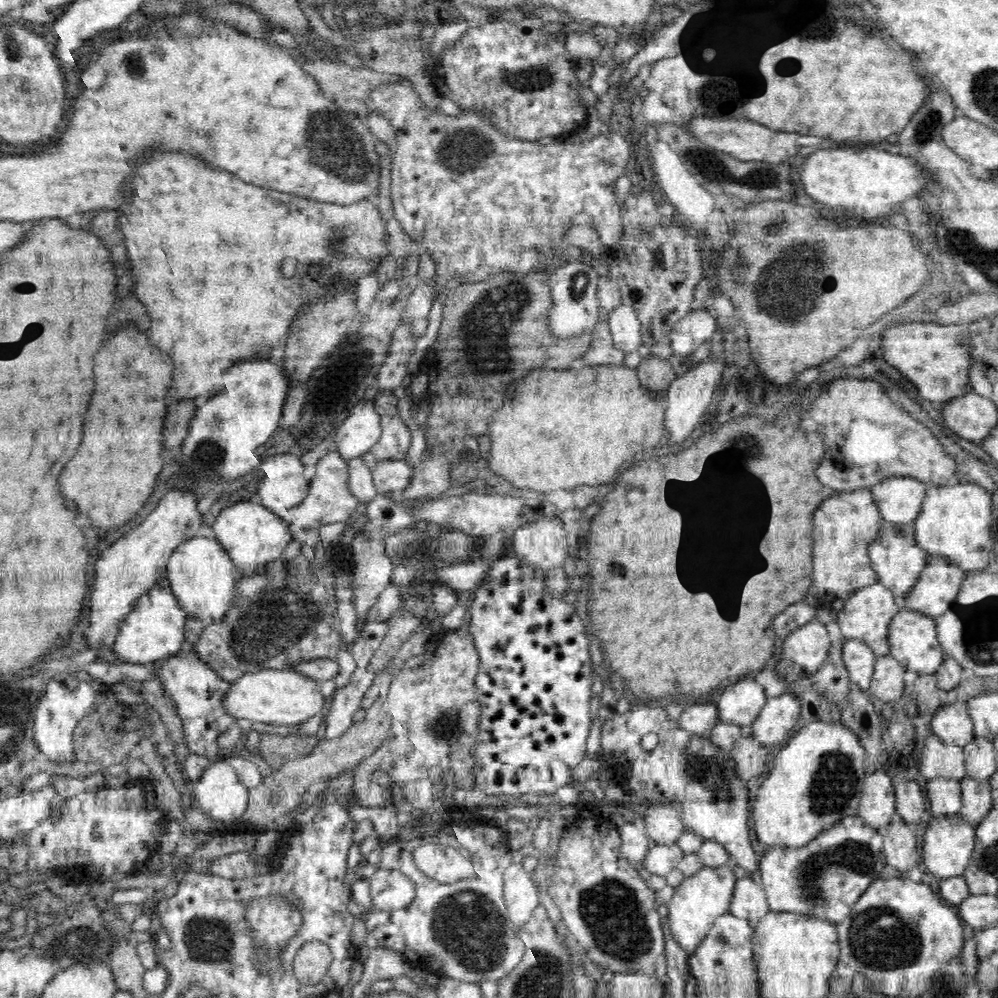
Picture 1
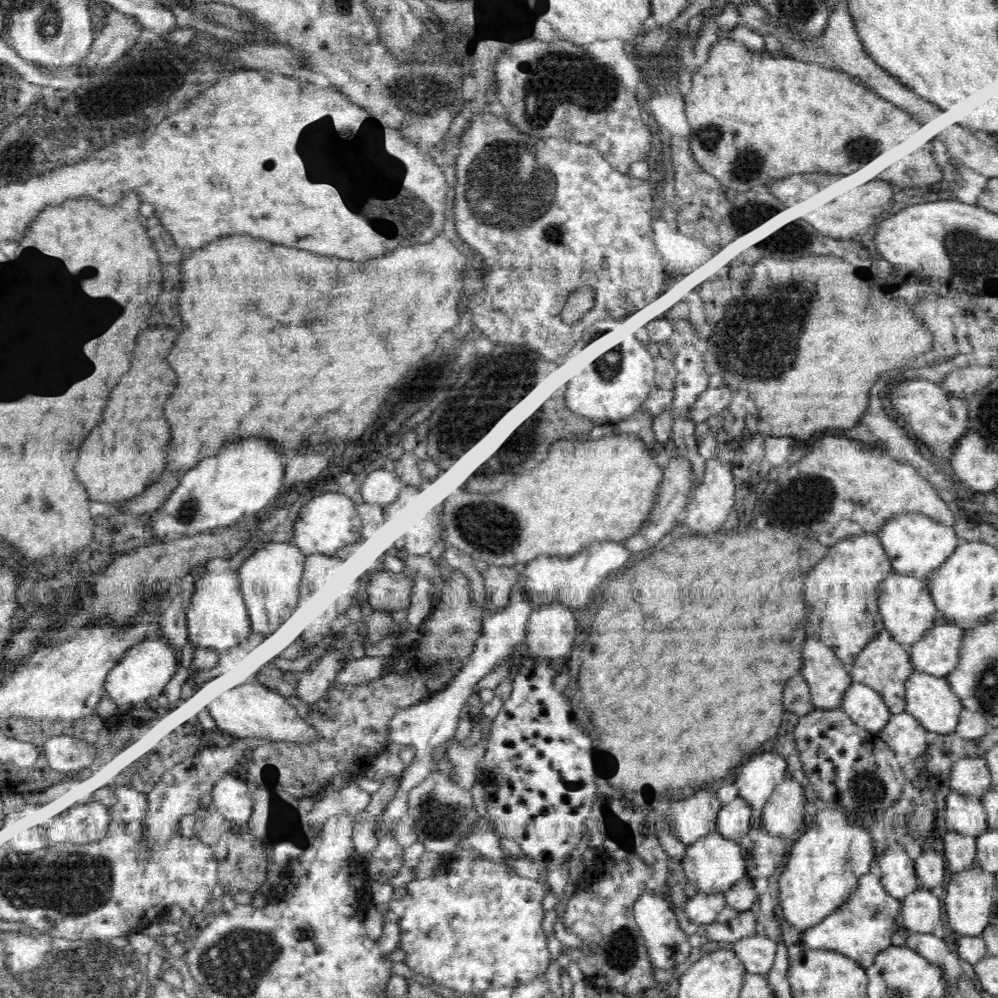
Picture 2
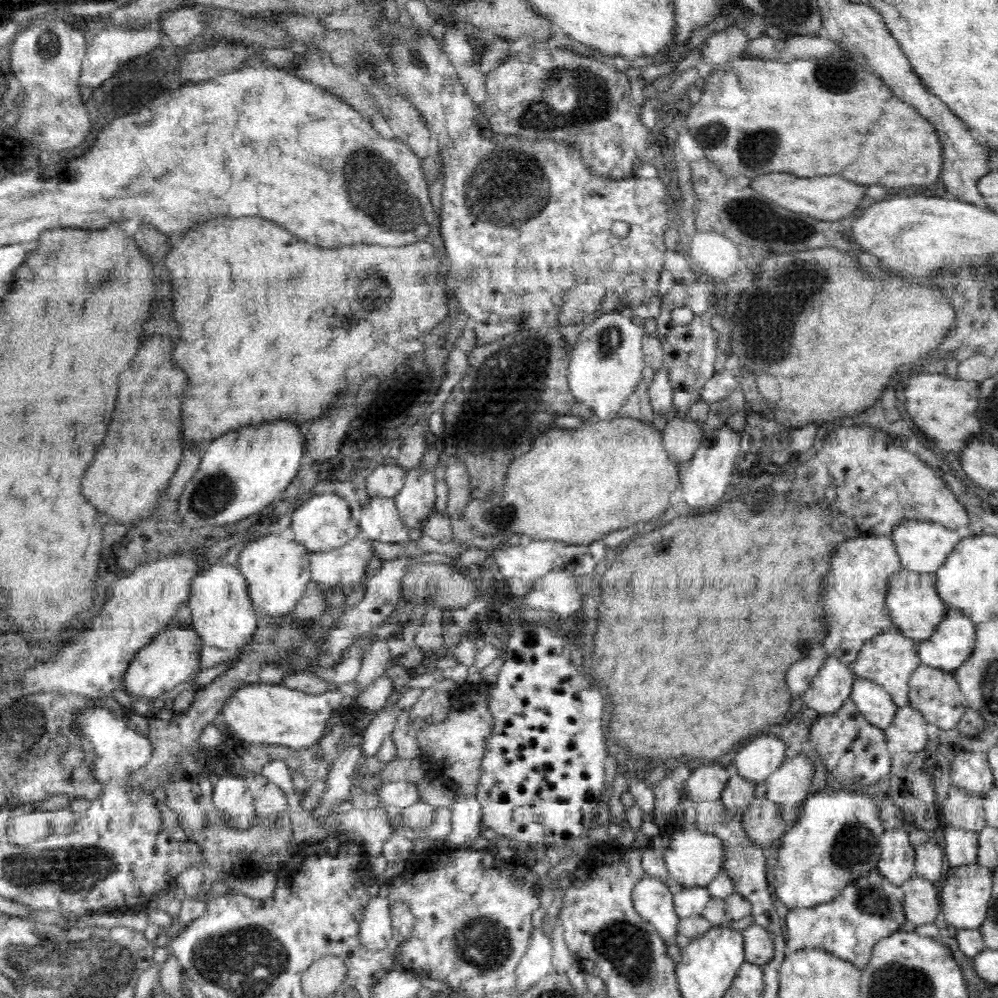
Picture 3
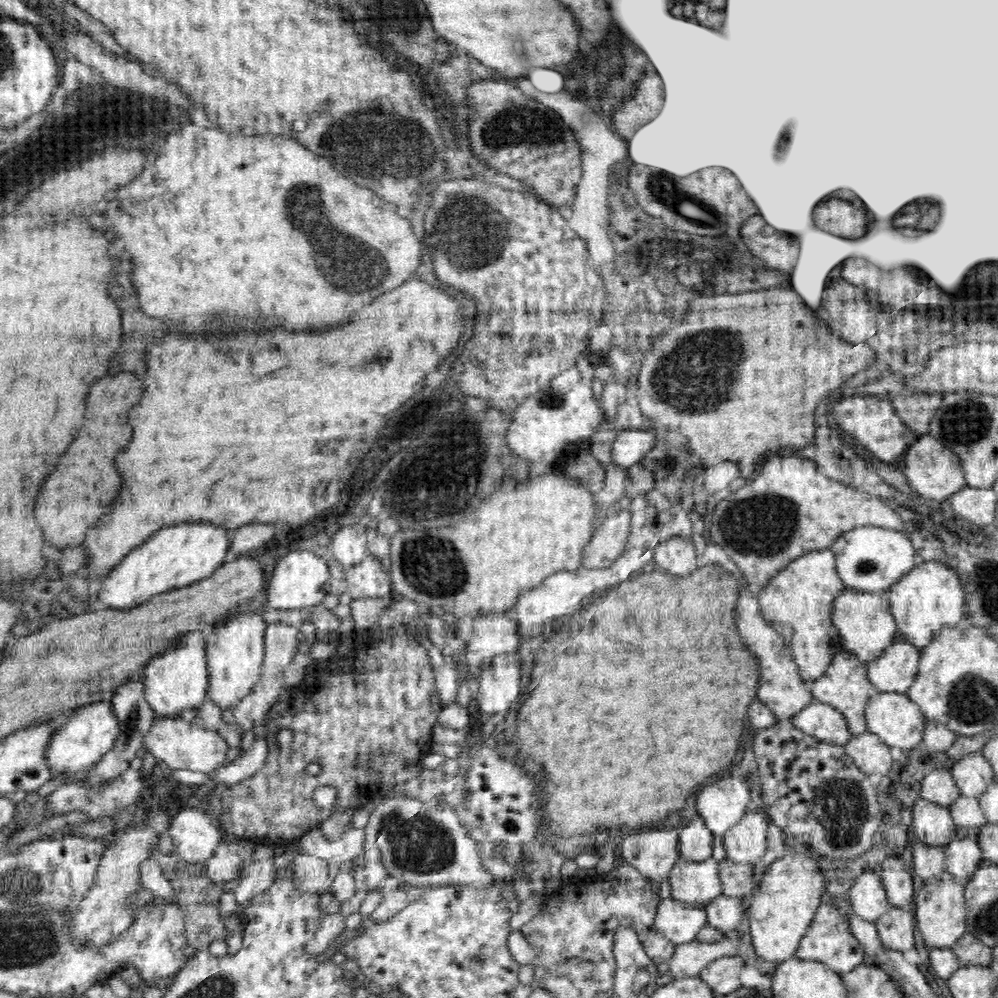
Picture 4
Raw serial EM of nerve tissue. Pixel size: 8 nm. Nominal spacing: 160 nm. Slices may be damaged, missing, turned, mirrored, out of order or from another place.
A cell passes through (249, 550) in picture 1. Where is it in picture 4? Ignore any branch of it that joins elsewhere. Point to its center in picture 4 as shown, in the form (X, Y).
(234, 659)

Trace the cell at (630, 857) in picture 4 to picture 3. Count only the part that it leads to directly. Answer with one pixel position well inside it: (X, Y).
(708, 783)

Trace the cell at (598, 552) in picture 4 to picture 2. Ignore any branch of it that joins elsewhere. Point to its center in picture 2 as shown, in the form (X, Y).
(675, 491)

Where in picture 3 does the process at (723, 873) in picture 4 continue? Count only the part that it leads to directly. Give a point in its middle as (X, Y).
(763, 821)

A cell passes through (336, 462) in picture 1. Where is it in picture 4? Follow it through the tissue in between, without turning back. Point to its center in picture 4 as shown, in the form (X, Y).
(281, 641)

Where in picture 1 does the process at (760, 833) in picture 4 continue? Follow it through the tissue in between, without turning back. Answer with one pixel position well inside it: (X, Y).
(777, 720)

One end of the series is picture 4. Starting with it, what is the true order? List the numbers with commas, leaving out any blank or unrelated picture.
4, 2, 3, 1

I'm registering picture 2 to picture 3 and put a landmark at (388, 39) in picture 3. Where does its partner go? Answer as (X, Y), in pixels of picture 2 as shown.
(385, 35)

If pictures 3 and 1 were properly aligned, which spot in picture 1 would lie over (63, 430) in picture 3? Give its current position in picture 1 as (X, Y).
(37, 416)

